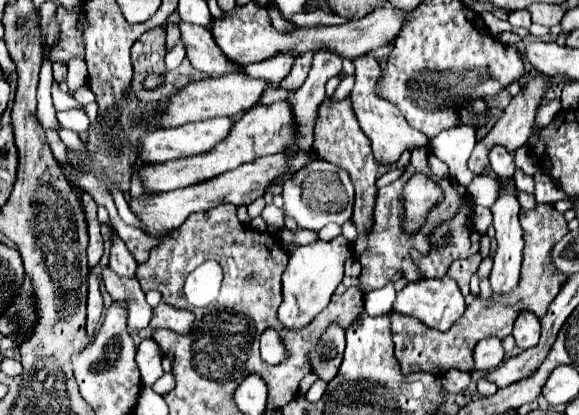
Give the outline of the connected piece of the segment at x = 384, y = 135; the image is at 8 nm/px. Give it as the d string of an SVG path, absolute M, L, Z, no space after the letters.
M366 54L366 56L360 56L354 60L354 66L356 66L356 84L350 92L350 98L352 98L352 106L354 106L354 112L356 112L356 118L360 122L360 128L364 130L364 134L370 138L372 142L372 152L374 152L374 158L378 164L384 164L384 166L392 166L394 162L398 162L398 158L408 150L416 150L420 146L428 146L430 144L430 138L424 136L422 132L414 130L412 126L408 126L408 122L404 120L404 116L400 116L400 112L396 112L396 108L392 108L392 104L384 102L378 94L376 94L376 82L378 78L382 76L382 70L376 62L376 58L372 54Z

